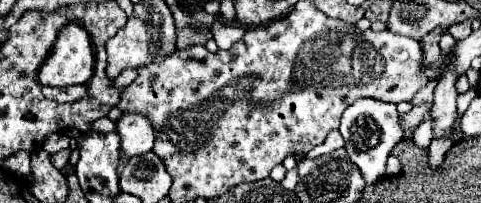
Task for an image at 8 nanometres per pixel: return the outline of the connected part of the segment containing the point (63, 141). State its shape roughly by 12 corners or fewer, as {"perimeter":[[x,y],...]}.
{"perimeter":[[60,132],[47,136],[43,150],[55,154],[67,149],[70,138]]}

